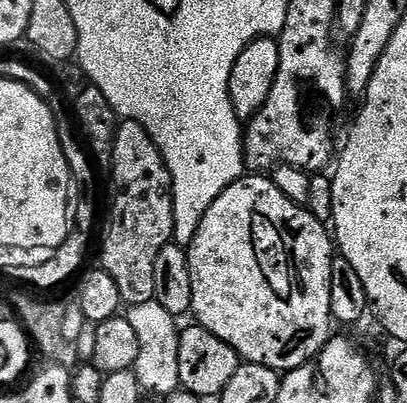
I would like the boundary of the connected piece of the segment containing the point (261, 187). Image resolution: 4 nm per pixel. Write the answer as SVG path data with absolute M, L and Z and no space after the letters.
M242 175L235 183L228 185L219 195L219 199L215 199L215 203L207 207L199 223L199 231L195 231L195 239L188 245L187 252L191 271L192 316L197 316L194 317L196 324L211 331L211 335L223 339L227 347L235 350L242 362L259 363L263 367L271 367L278 371L297 369L300 365L312 361L321 352L322 347L329 342L331 336L329 325L334 324L331 311L331 263L335 256L334 238L326 222L313 217L305 205L296 205L291 199L287 199L287 195L283 195L283 191L279 191L279 187L275 187L275 183L268 176Z

